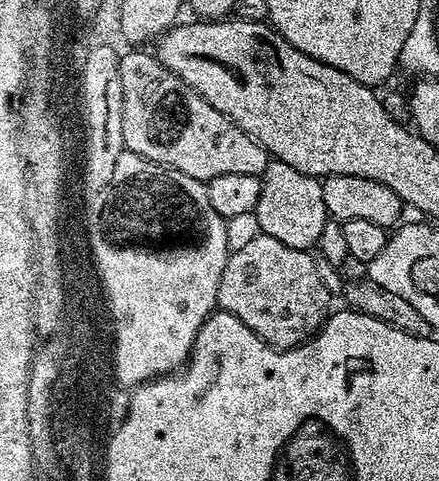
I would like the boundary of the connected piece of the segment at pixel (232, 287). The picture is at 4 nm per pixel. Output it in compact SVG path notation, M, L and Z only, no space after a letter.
M258 233L251 244L230 253L217 297L220 309L243 320L255 336L276 350L290 350L309 341L331 313L329 290L313 256L308 250L287 248L287 244Z

